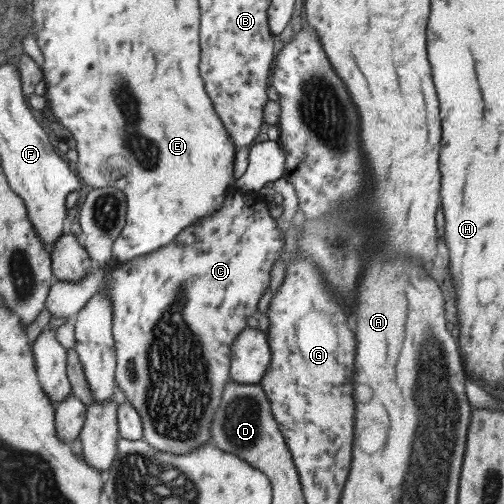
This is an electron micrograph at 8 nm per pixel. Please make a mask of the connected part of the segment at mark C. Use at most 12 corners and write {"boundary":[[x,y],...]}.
{"boundary":[[230,191],[105,268],[114,380],[154,450],[209,440],[283,254]]}

